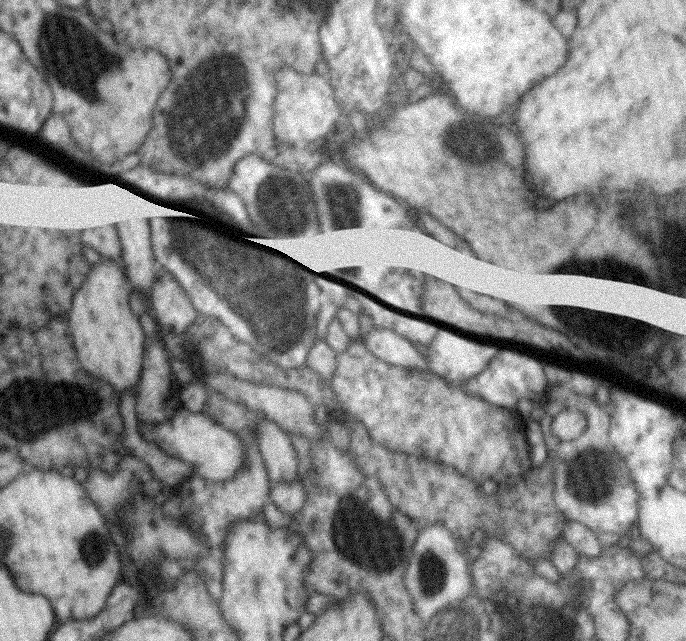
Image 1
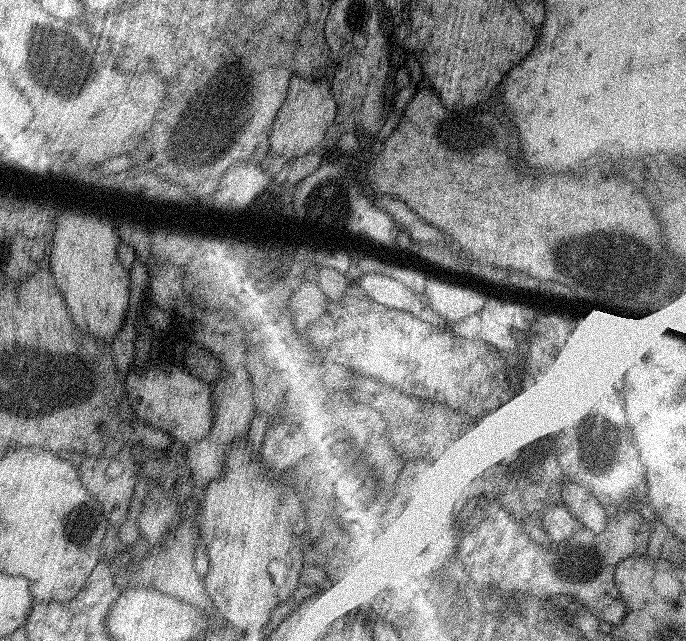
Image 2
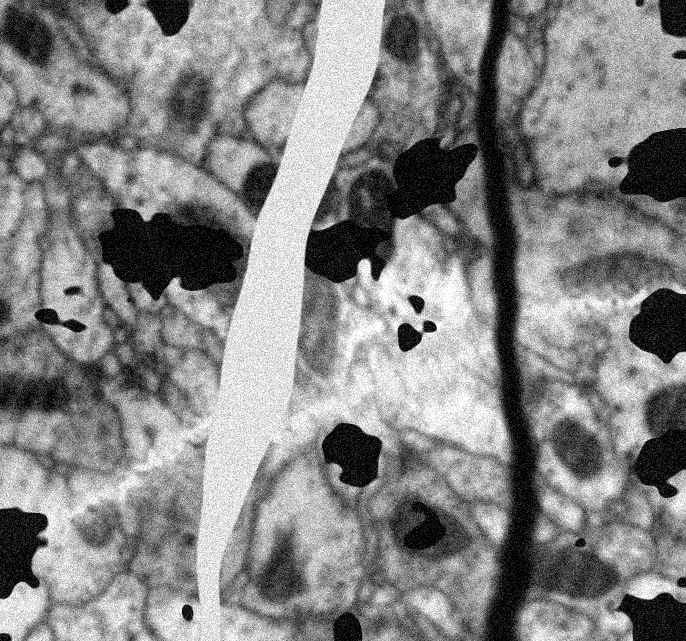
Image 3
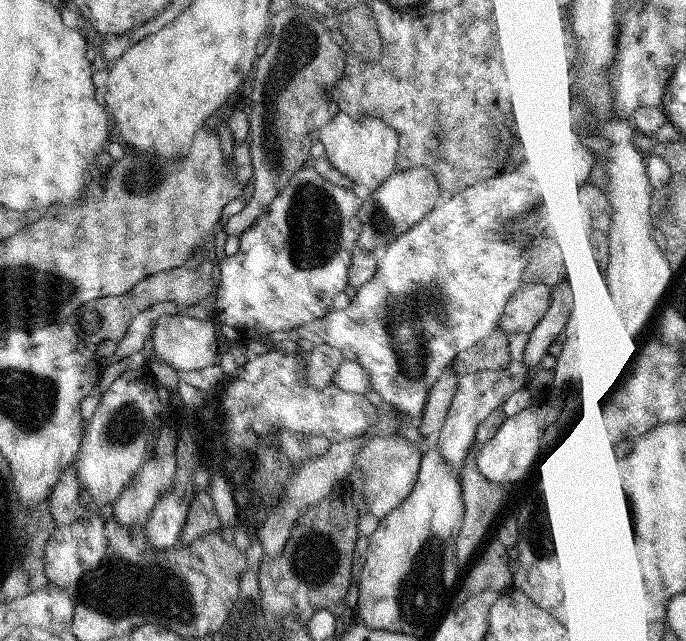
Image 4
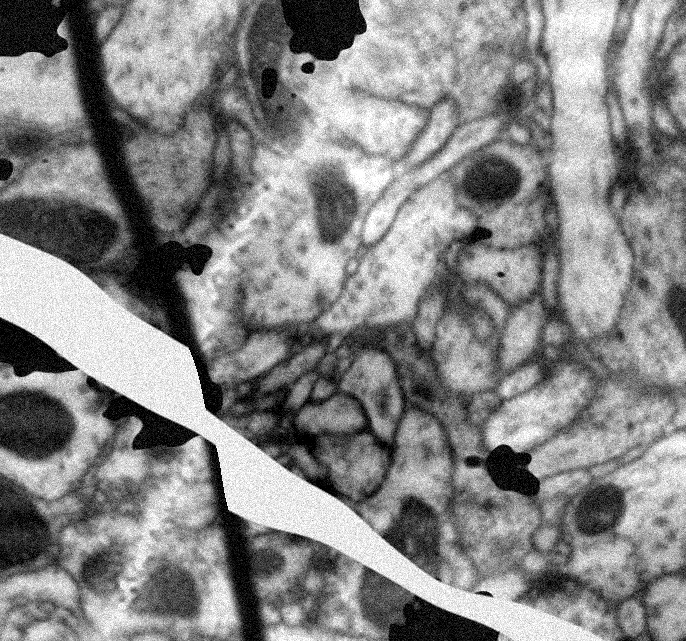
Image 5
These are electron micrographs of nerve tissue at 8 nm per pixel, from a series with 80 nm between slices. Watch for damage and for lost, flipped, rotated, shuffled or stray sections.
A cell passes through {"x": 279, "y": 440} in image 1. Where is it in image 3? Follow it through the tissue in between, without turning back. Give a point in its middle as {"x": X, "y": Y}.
{"x": 299, "y": 396}

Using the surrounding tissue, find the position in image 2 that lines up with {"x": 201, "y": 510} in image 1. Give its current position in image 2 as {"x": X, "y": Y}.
{"x": 188, "y": 480}

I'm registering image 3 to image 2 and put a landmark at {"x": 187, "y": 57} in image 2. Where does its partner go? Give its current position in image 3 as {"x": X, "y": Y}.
{"x": 148, "y": 43}

